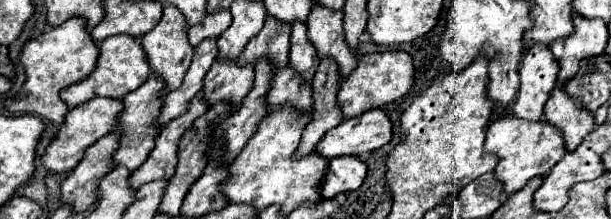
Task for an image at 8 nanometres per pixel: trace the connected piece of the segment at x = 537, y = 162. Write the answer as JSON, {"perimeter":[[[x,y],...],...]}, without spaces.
{"perimeter":[[[503,117],[489,125],[485,137],[485,151],[493,151],[499,157],[495,177],[503,183],[503,197],[509,197],[515,191],[523,189],[533,177],[547,175],[553,165],[559,163],[565,155],[559,129],[555,129],[547,121],[525,121],[517,117]]]}

